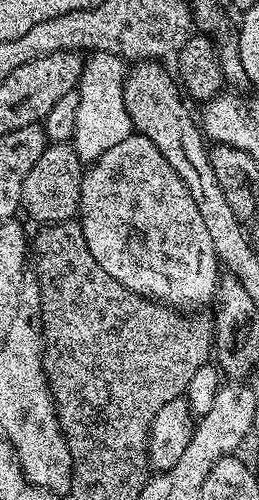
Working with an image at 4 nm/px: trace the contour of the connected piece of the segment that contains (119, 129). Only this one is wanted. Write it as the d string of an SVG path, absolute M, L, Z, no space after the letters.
M89 59L84 66L84 73L80 75L78 91L77 124L70 141L81 161L96 162L112 146L118 145L124 138L134 132L130 116L123 108L123 86L126 68L123 63Z

